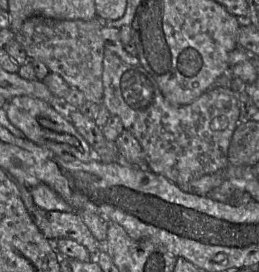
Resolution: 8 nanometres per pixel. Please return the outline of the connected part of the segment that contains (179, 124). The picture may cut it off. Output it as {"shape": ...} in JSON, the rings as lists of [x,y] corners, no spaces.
{"shape":[[[108,50],[104,51],[102,84],[102,104],[111,115],[120,118],[124,129],[139,142],[144,154],[145,168],[154,174],[161,175],[180,187],[203,175],[221,172],[228,165],[230,138],[238,123],[243,121],[235,92],[231,88],[213,87],[189,104],[172,106],[141,65],[128,65]]]}

